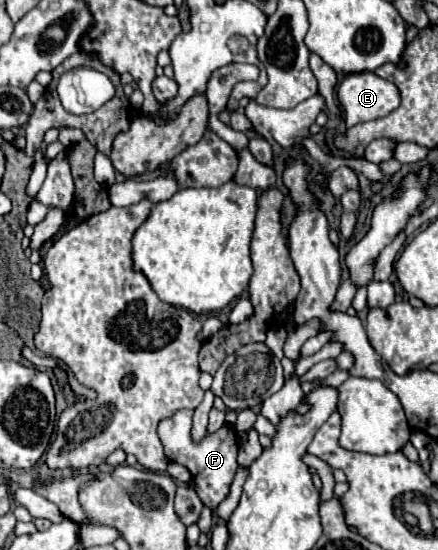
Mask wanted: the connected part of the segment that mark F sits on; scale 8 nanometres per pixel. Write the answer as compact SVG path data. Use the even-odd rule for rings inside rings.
M181 409L175 415L161 419L157 425L157 433L163 443L167 459L175 461L179 465L185 465L191 471L197 495L201 497L201 501L205 505L215 509L229 495L229 487L231 487L235 471L237 471L237 449L239 449L237 433L231 427L221 427L217 433L207 435L201 441L193 441L191 417L193 417L191 409Z

